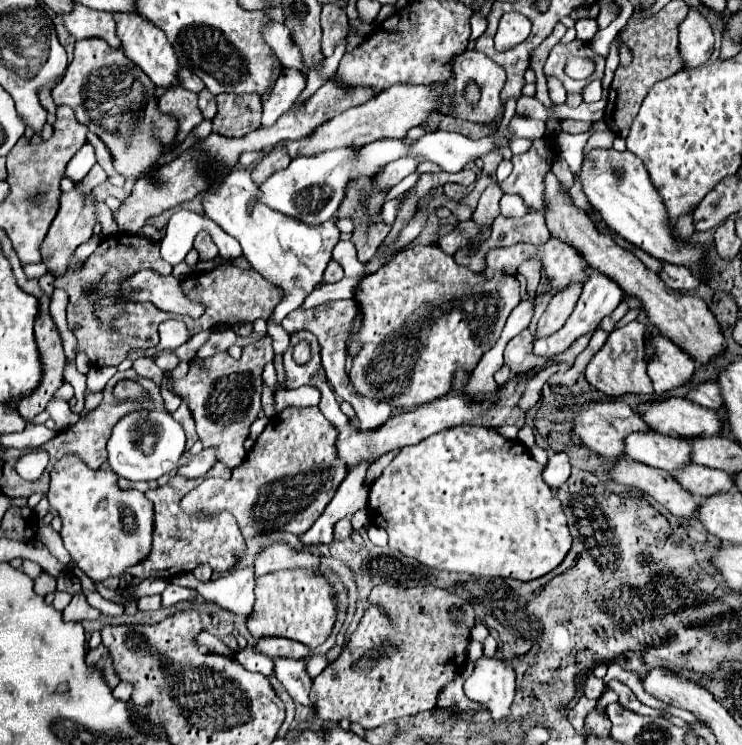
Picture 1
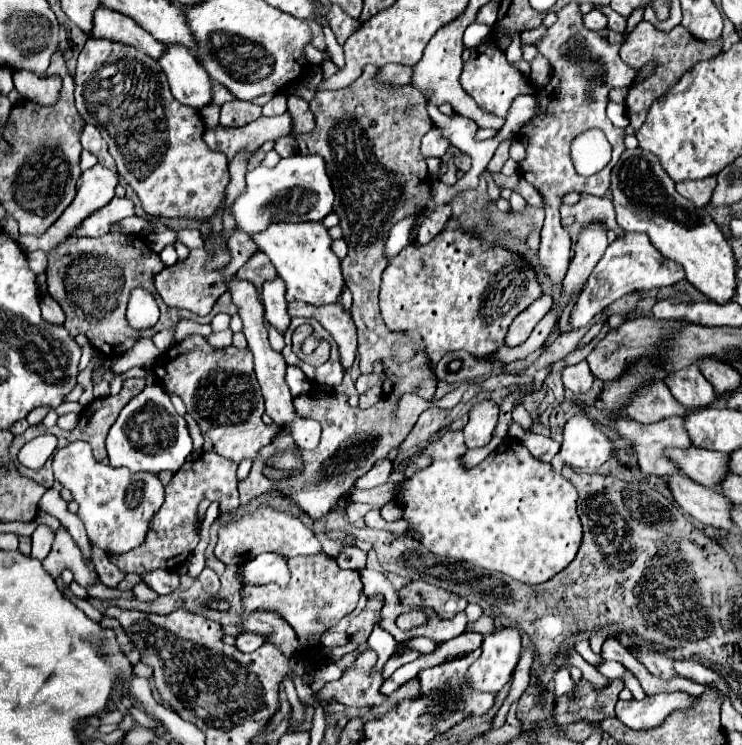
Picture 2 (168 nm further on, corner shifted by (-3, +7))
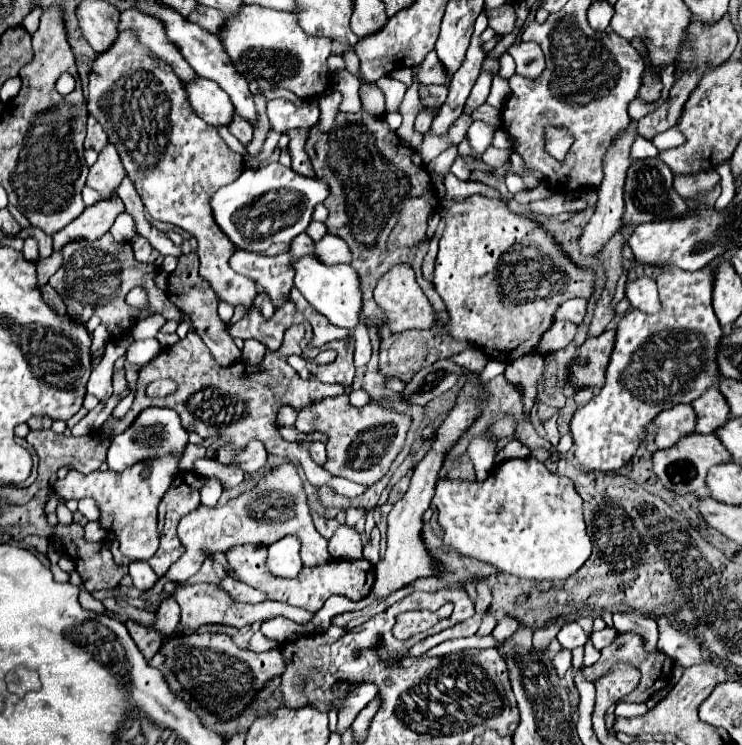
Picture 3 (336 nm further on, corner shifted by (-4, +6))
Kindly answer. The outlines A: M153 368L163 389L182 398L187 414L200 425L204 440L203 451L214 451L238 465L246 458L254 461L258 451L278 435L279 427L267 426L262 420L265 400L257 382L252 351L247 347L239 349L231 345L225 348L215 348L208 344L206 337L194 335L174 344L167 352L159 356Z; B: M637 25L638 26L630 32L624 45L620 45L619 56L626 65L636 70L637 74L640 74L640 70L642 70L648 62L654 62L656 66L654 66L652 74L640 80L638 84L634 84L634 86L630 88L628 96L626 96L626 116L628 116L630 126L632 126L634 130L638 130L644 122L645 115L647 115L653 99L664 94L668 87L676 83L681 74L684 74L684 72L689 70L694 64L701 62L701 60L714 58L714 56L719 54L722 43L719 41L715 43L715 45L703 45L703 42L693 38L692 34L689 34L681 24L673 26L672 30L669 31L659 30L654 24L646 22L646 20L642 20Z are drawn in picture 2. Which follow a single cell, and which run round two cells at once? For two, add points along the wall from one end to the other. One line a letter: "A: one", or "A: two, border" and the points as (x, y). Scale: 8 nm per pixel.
A: one
B: one

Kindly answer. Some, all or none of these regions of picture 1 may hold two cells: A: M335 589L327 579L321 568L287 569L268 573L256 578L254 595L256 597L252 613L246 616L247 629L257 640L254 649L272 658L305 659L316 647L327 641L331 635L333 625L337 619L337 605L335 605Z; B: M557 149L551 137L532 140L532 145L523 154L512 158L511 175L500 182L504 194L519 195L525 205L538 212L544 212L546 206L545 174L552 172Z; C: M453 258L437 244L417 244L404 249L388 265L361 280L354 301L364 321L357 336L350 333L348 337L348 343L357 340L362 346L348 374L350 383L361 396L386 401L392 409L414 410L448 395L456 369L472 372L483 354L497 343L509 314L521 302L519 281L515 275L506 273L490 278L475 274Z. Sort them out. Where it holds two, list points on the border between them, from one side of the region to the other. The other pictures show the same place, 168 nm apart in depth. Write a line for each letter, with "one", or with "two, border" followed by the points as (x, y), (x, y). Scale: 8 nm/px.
A: two, border (257, 640), (261, 636), (285, 636), (301, 642), (310, 651)
B: one
C: one

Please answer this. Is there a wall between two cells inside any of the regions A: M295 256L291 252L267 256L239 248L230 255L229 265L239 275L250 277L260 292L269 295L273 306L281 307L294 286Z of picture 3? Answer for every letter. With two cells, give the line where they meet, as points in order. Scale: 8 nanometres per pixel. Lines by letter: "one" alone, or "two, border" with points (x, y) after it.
A: one

